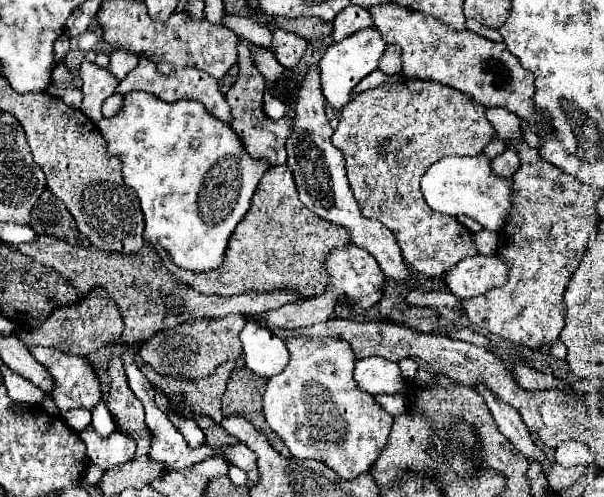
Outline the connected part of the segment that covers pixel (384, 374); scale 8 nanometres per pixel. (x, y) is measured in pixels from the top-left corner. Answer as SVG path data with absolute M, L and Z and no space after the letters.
M371 356L355 362L355 382L363 392L371 396L405 392L399 366L379 356Z

